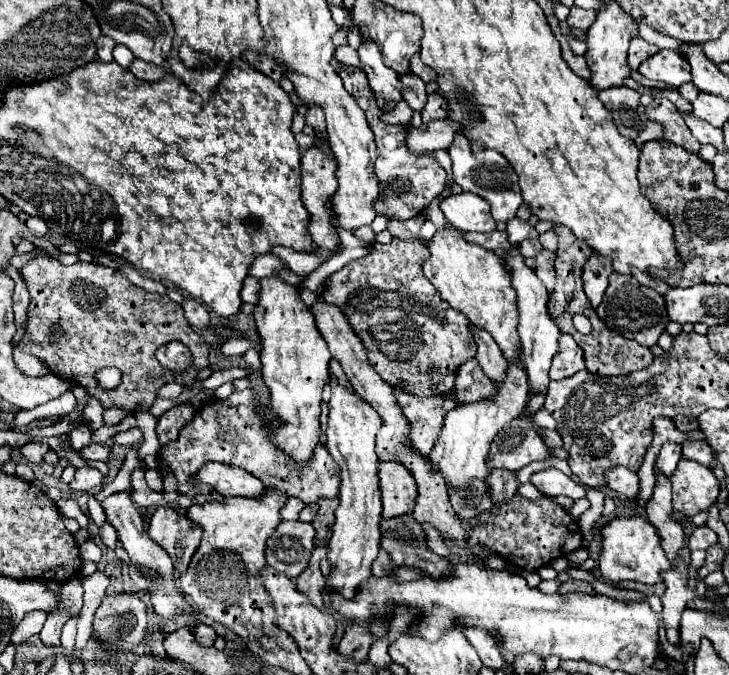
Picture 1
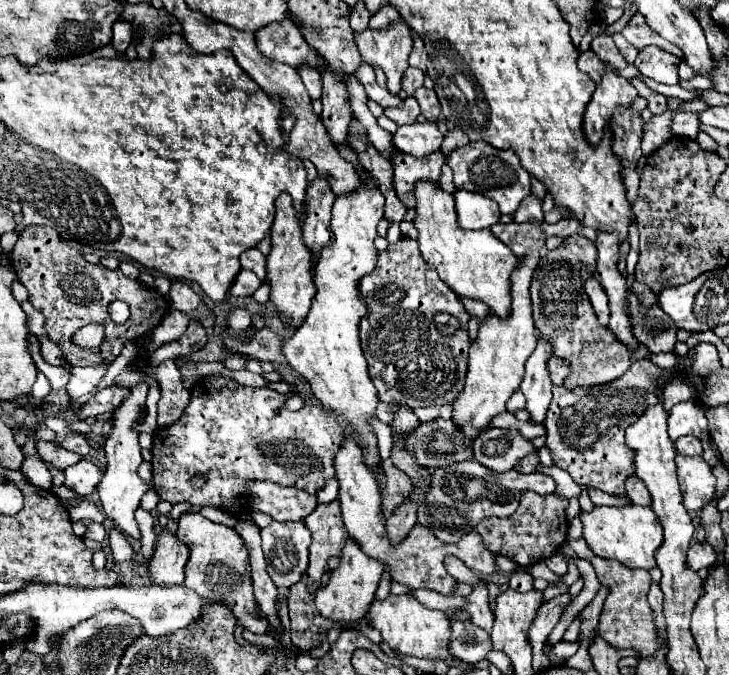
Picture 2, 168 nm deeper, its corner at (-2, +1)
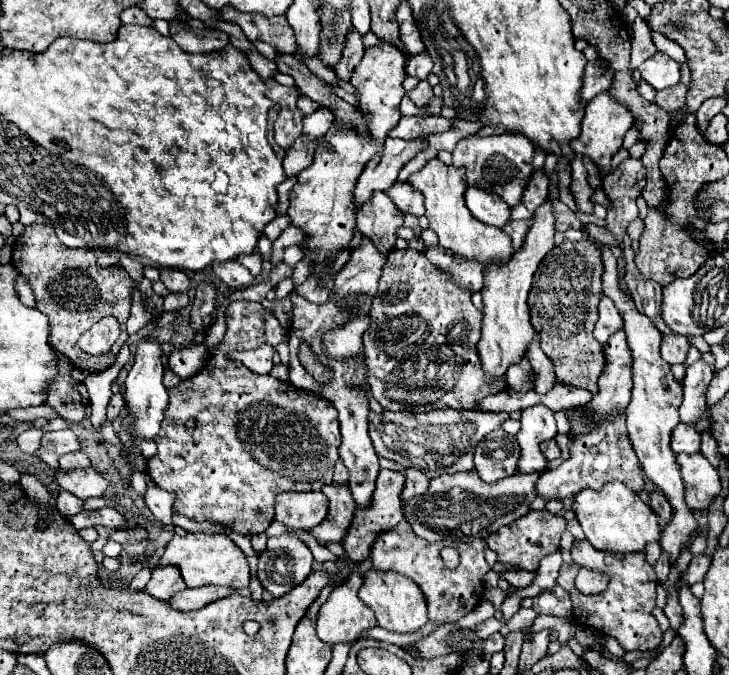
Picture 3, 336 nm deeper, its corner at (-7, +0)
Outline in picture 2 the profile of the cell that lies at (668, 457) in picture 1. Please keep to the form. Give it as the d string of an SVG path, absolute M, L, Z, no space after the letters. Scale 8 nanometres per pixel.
M687 400L681 404L675 404L669 410L667 418L667 432L671 442L677 442L677 438L695 434L697 438L705 438L709 434L707 430L707 418L703 412L703 406L695 400Z

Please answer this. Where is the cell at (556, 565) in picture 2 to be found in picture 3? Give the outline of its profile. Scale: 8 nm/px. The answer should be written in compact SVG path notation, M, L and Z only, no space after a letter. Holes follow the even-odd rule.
M574 541L572 563L562 565L556 585L560 585L570 593L576 623L588 625L598 633L614 637L624 651L650 651L660 645L662 631L652 615L652 609L656 605L658 583L656 583L654 567L646 561L644 555L612 555L610 551L596 551L588 541ZM580 567L596 569L610 575L612 579L606 591L598 595L582 595L574 585Z

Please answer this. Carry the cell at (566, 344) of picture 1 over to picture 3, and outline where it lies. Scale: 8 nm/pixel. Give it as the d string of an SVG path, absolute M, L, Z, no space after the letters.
M534 339L528 345L528 361L530 361L530 365L534 369L534 375L536 375L534 391L540 393L540 395L548 393L554 387L554 367L552 367L552 361L540 349L538 339Z

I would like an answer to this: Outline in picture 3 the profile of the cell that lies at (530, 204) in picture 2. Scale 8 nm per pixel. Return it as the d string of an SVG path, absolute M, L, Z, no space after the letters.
M544 169L536 171L532 175L532 179L528 181L528 187L524 189L524 199L522 203L526 205L526 209L530 213L536 211L536 207L540 207L544 201L548 199L548 177L544 173Z

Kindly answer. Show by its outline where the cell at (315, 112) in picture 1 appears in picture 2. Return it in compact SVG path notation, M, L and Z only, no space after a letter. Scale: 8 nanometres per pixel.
M301 68L299 74L303 78L303 84L305 84L311 100L319 100L321 98L321 76L319 76L319 72L313 68Z

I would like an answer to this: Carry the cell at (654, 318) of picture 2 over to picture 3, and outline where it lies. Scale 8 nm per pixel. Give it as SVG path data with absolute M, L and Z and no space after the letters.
M664 335L664 341L662 341L662 359L668 361L670 365L684 363L688 349L690 349L688 337L682 337L682 335Z

